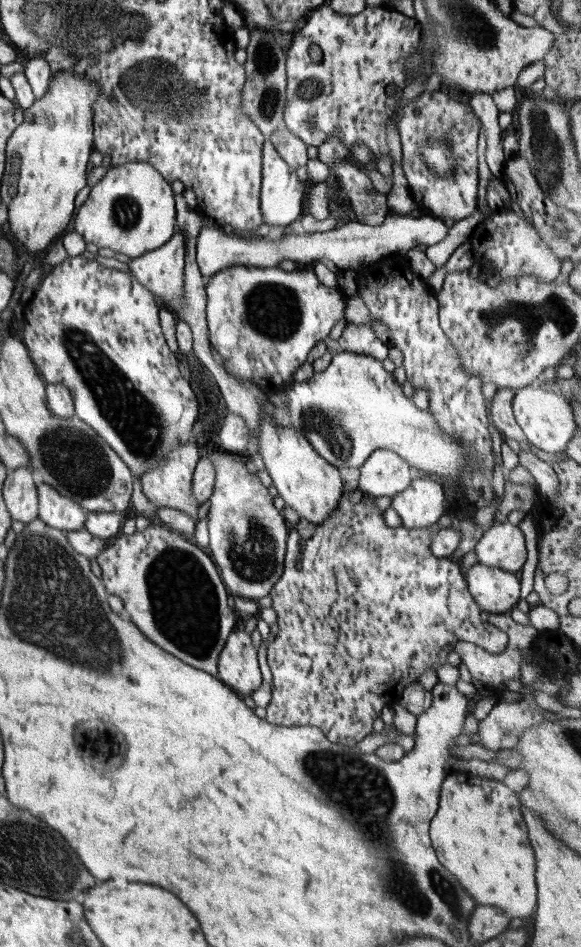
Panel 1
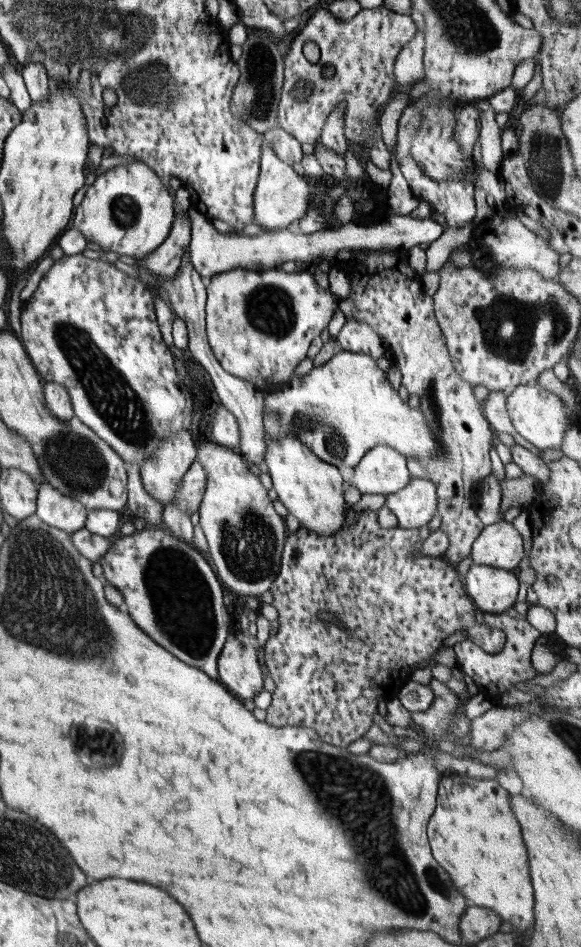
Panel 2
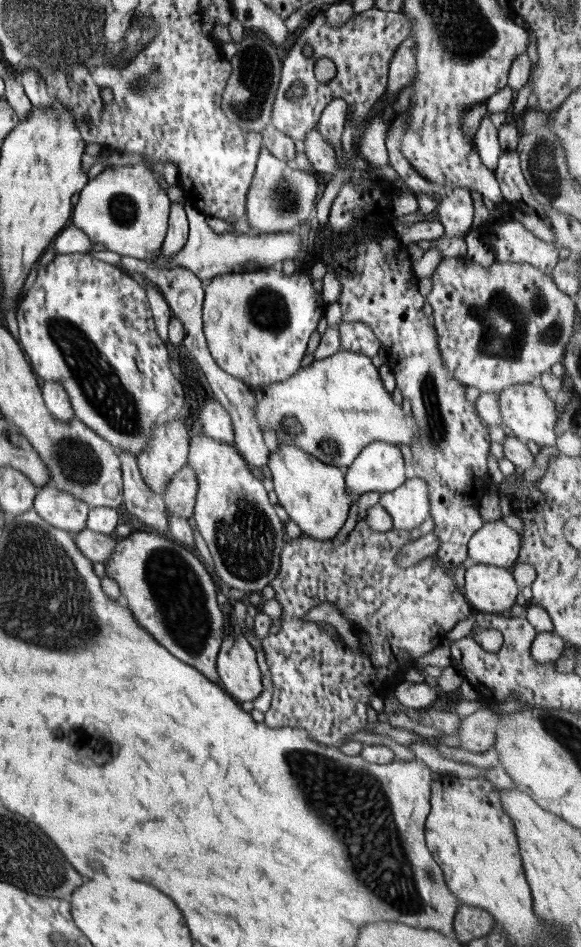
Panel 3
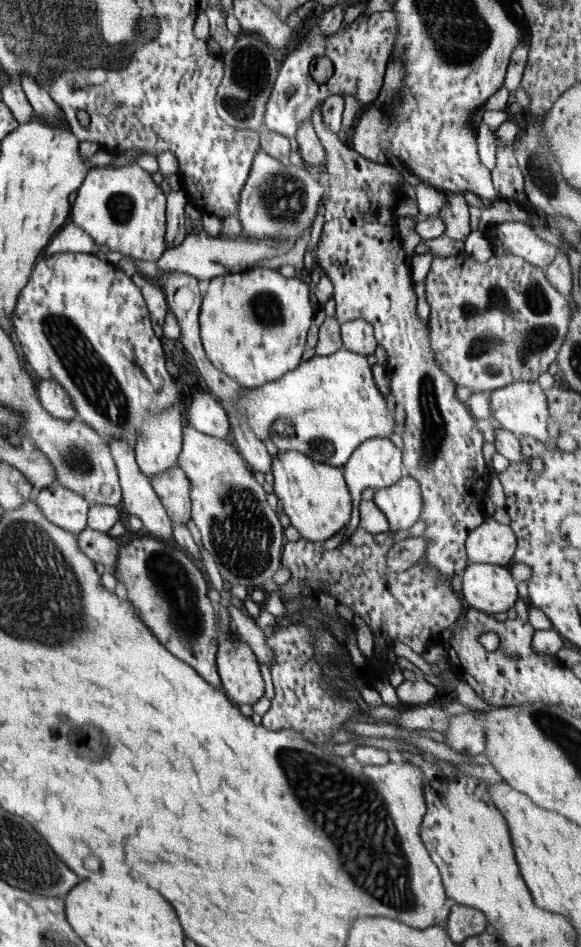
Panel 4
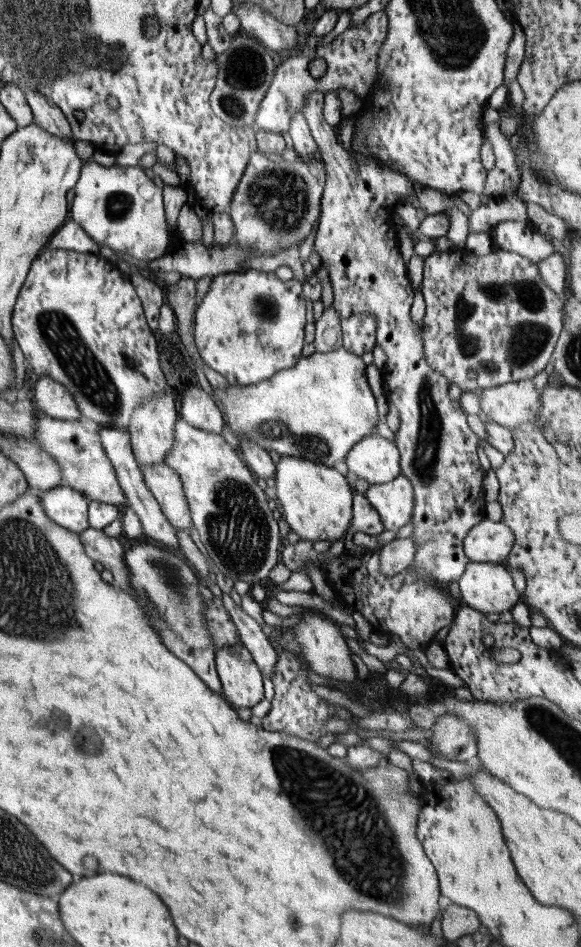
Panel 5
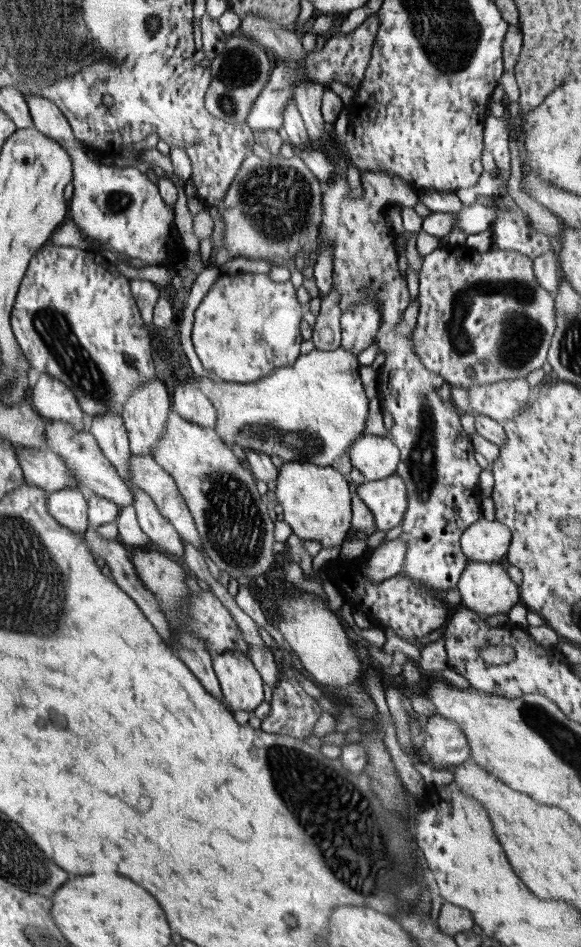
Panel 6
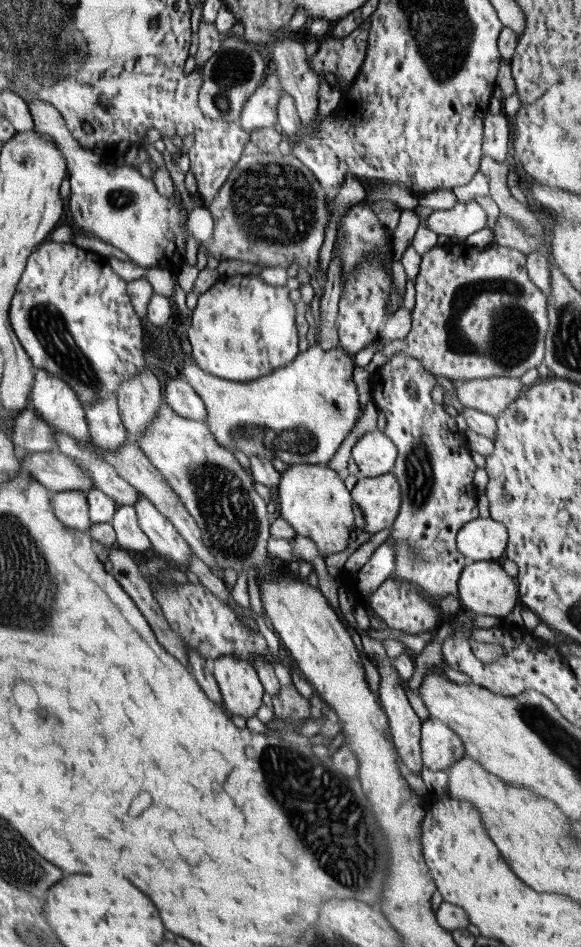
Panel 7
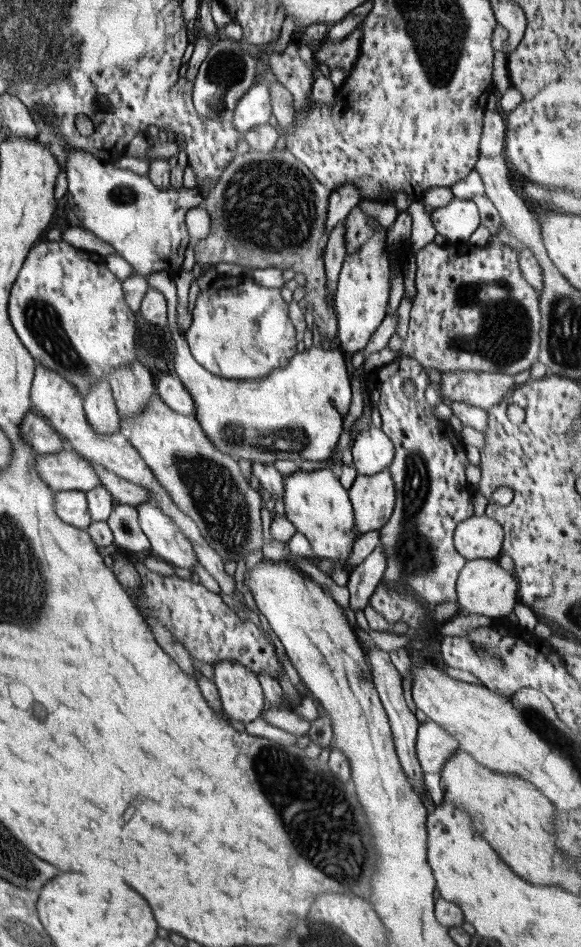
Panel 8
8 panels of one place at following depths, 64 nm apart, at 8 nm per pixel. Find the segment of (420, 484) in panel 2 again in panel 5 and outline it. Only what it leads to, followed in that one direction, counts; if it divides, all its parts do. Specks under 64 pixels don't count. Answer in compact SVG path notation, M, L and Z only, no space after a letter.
M400 475L391 482L370 485L365 498L380 514L380 521L386 531L398 530L411 522L415 497L406 476Z

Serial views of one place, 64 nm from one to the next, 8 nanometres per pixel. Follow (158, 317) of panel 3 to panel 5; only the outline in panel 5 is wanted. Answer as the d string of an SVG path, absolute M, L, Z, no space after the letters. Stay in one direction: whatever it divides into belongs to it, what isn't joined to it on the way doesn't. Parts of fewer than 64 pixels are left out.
M134 270L130 275L132 286L136 290L136 294L142 300L142 308L149 327L155 331L158 328L158 315L160 315L160 307L164 305L162 290L156 285L151 277Z

